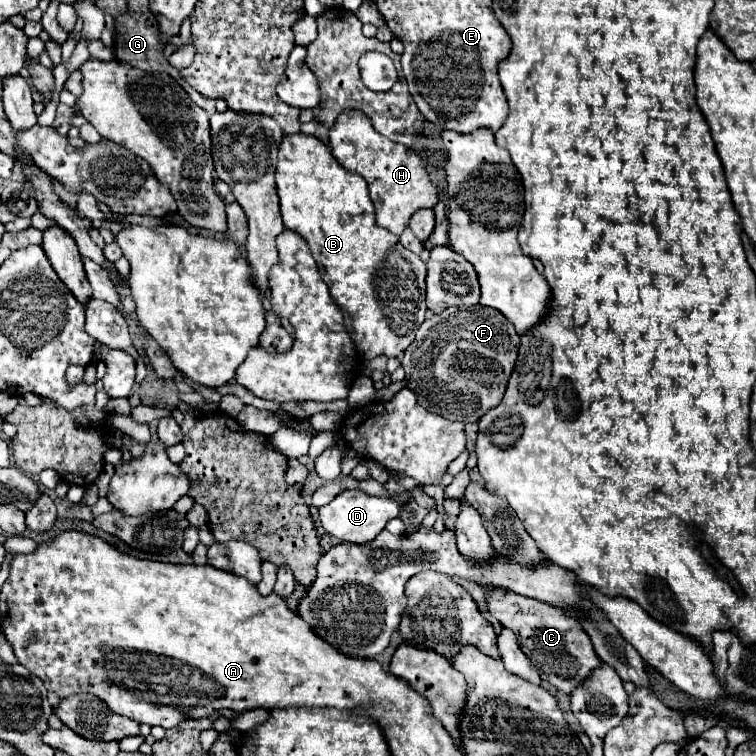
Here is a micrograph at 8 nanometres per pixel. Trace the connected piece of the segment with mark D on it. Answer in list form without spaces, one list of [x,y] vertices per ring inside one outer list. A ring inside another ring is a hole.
[[[342,491],[328,505],[322,505],[318,509],[320,523],[326,529],[326,533],[330,533],[332,537],[336,537],[340,541],[348,541],[348,543],[372,541],[390,519],[398,517],[398,511],[400,509],[398,509],[394,499],[374,497],[374,495],[368,495],[364,491]]]

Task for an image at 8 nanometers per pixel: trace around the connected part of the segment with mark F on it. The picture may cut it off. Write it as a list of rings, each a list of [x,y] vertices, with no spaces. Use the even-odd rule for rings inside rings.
[[[452,305],[446,311],[432,315],[426,319],[416,331],[416,339],[404,351],[402,367],[406,371],[406,385],[418,397],[418,403],[450,421],[460,423],[476,423],[488,409],[496,407],[504,393],[518,357],[520,335],[514,331],[514,325],[502,317],[496,309],[474,305],[470,309],[462,309],[460,305]]]

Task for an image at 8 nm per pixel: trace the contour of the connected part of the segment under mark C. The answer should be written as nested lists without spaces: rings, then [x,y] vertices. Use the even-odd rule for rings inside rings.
[[[492,591],[488,593],[488,609],[502,623],[502,627],[508,627],[516,633],[522,651],[538,669],[540,677],[562,693],[572,693],[586,677],[590,677],[594,669],[598,669],[598,665],[602,665],[592,649],[590,637],[582,631],[580,623],[558,607],[510,591]]]

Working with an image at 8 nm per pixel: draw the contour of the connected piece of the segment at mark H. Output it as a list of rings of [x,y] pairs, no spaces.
[[[350,109],[346,113],[340,113],[336,119],[334,127],[330,129],[328,135],[328,145],[332,155],[338,159],[344,169],[360,173],[368,187],[370,187],[370,199],[376,207],[376,223],[378,227],[384,227],[392,231],[394,235],[402,235],[404,229],[408,227],[410,217],[418,209],[434,207],[438,203],[438,189],[430,181],[420,157],[416,155],[414,149],[394,143],[386,137],[382,137],[370,117],[358,109]]]

